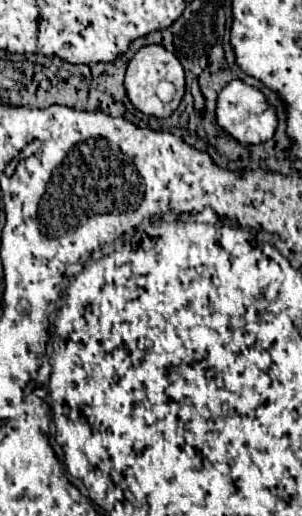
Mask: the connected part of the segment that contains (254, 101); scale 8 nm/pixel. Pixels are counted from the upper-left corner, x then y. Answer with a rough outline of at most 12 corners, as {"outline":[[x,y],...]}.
{"outline":[[238,79],[218,95],[216,121],[240,145],[272,139],[276,113]]}

